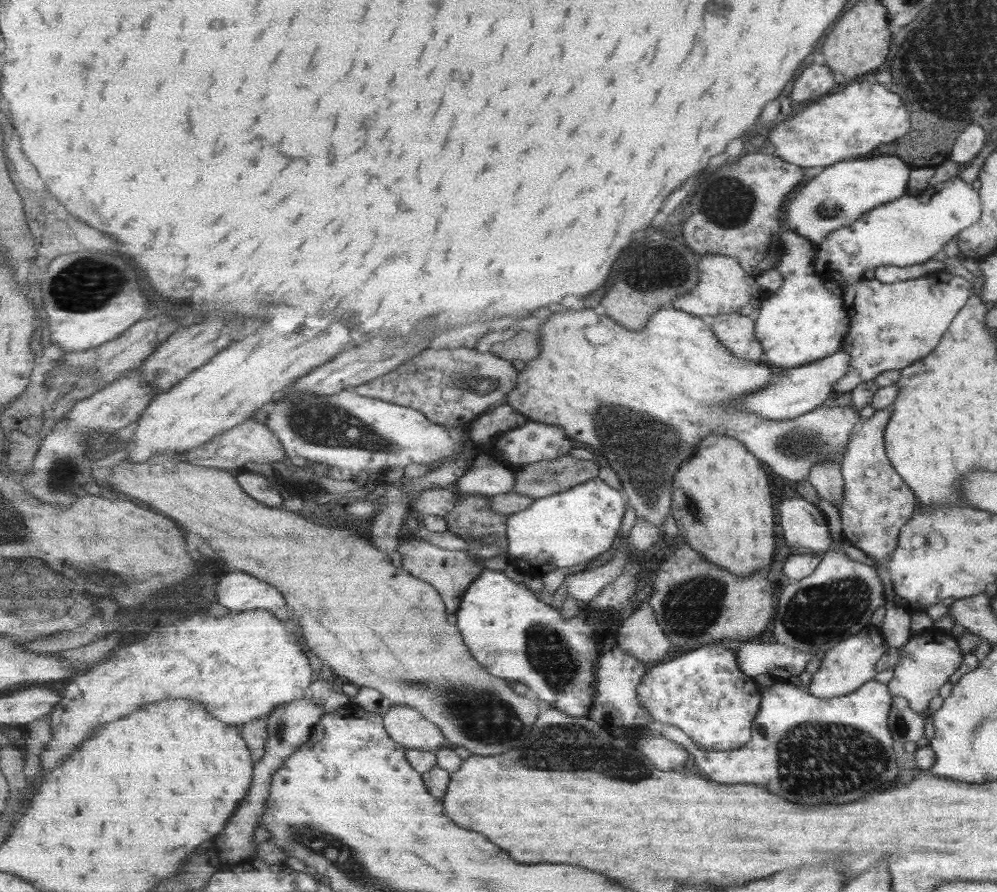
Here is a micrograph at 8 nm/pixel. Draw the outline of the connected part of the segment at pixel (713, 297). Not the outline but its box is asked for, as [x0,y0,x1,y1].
[674,254,767,319]

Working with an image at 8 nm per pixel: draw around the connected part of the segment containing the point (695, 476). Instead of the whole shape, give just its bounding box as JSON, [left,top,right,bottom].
[672,435,773,577]

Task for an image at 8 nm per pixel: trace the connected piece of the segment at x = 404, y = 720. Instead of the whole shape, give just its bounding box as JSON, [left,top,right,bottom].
[384,705,449,754]

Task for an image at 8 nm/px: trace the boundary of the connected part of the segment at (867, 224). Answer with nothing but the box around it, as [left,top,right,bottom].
[813,176,980,287]

